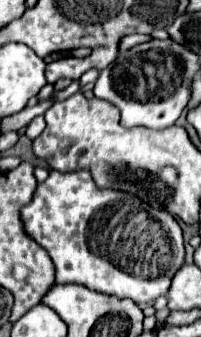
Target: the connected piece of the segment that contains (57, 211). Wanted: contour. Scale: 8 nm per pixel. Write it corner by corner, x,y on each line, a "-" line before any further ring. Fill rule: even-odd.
51,171
21,215
25,231
53,259
57,283
79,283
93,291
147,303
159,293
167,295
171,277
185,263
181,227
167,211
151,209
139,197
121,191
99,189
89,171

